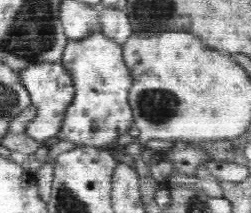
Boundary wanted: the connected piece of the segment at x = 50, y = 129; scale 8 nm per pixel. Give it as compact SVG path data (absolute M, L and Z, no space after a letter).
M37 61L36 64L29 64L28 67L21 69L17 74L19 74L20 82L31 96L33 107L36 109L36 116L28 123L25 134L40 143L50 137L57 136L66 111L75 95L74 83L71 80L69 69L61 61L56 63Z

